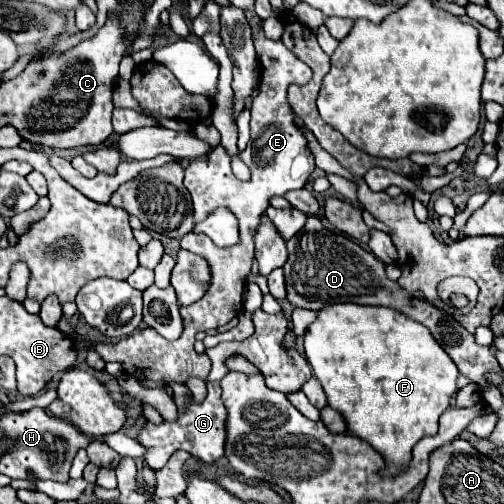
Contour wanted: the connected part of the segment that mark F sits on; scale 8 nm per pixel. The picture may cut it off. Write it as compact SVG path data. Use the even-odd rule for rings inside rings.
M334 304L322 308L318 310L316 320L306 328L304 348L306 360L328 396L328 406L336 408L346 418L352 434L364 438L386 456L386 476L404 470L412 458L414 444L424 436L438 432L438 418L456 392L458 368L452 358L440 348L426 326L392 308L360 304Z

